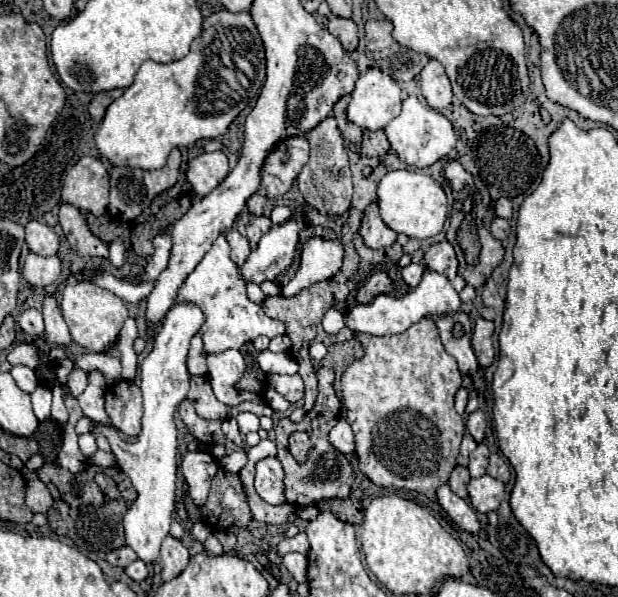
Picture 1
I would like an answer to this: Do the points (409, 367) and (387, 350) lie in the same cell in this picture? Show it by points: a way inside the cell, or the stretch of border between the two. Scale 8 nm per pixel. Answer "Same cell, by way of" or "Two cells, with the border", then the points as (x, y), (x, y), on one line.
Same cell, by way of (396, 359)

